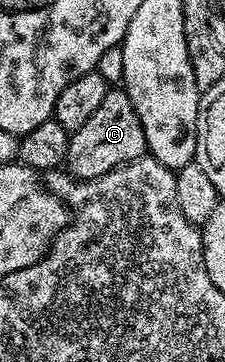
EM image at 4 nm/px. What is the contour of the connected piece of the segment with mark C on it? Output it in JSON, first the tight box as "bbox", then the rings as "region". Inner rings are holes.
{"bbox":[65,89,147,180],"region":[[[107,89],[100,108],[84,124],[84,128],[73,131],[70,136],[70,147],[66,153],[65,165],[69,173],[81,180],[98,178],[101,174],[112,172],[117,166],[124,166],[147,153],[144,140],[144,128],[140,128],[140,116],[136,116],[136,108],[132,108],[132,100],[125,89]]]}

